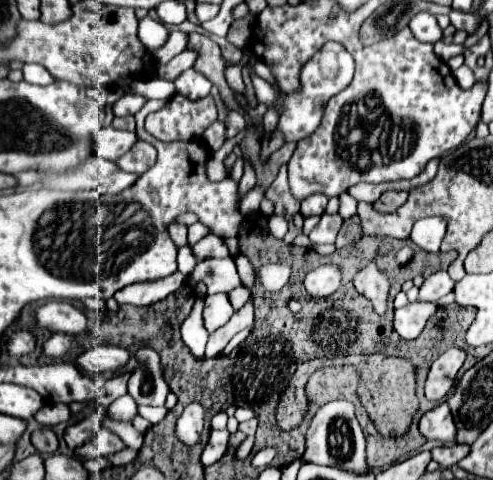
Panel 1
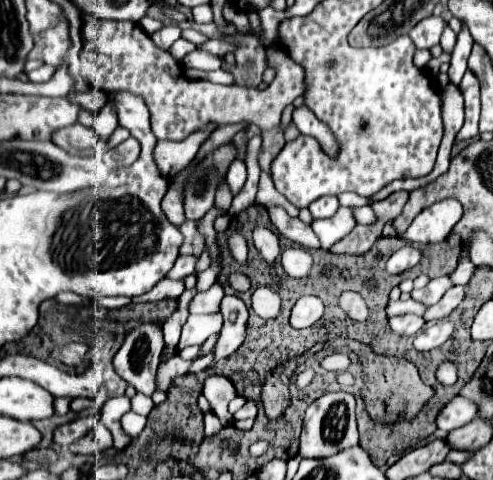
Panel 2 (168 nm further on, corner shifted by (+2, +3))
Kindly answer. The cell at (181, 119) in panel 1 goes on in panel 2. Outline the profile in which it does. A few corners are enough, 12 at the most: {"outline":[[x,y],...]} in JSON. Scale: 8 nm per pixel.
{"outline":[[82,10],[82,78],[132,92],[158,140],[280,124],[304,70],[278,46],[266,90],[190,80],[138,24]]}

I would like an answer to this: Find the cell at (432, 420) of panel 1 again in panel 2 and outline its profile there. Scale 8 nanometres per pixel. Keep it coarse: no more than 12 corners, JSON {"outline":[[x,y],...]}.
{"outline":[[452,398],[438,414],[436,426],[452,432],[476,418],[476,404]]}

